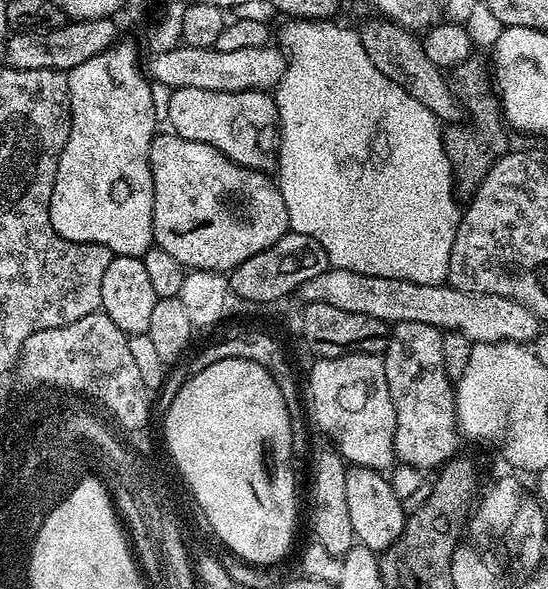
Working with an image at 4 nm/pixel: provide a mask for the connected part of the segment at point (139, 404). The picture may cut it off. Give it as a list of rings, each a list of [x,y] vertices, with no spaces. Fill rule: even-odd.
[[[101,310],[86,314],[86,318],[78,318],[78,322],[70,322],[58,329],[41,330],[38,334],[31,335],[31,340],[22,351],[28,359],[28,369],[32,371],[32,376],[40,376],[40,380],[52,380],[52,384],[68,384],[68,388],[84,388],[84,392],[93,392],[100,396],[100,400],[104,400],[104,404],[111,406],[112,412],[116,412],[116,416],[120,416],[124,424],[132,424],[132,428],[136,428],[136,424],[141,424],[147,429],[150,424],[150,389],[142,382],[138,365],[134,363],[134,358],[130,354],[128,338],[128,333],[118,330],[118,326],[114,326],[114,322],[110,322],[110,318]]]

